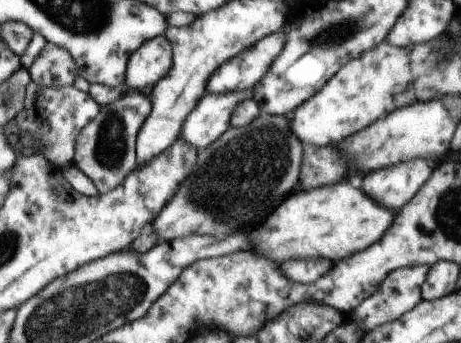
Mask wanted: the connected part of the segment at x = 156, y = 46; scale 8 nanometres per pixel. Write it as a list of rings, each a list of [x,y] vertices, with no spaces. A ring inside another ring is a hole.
[[[164,35],[151,39],[130,56],[126,68],[126,86],[130,89],[156,86],[173,67],[172,42]]]

